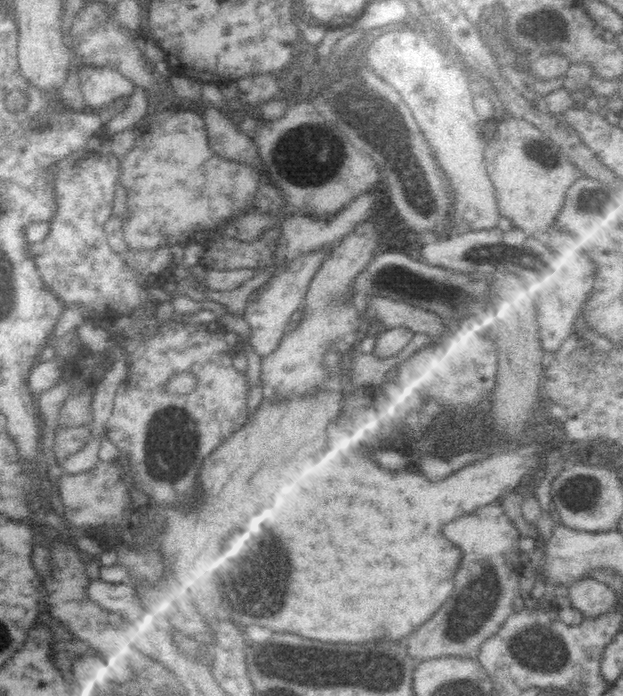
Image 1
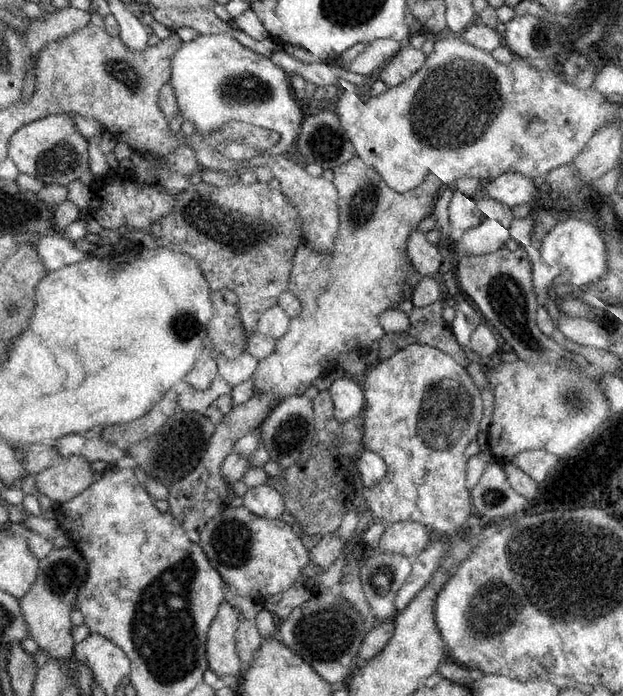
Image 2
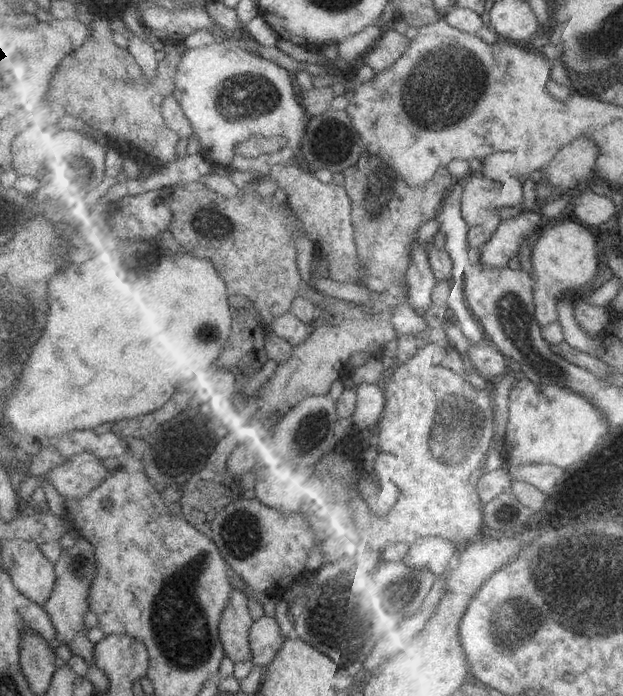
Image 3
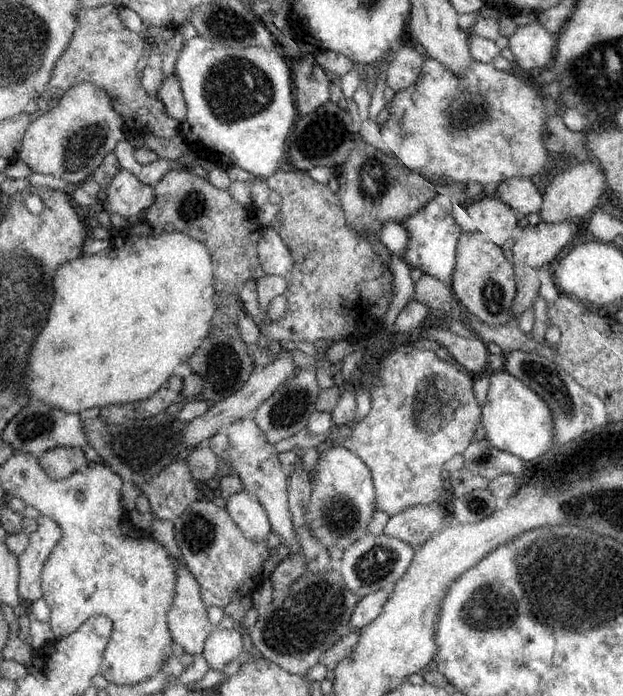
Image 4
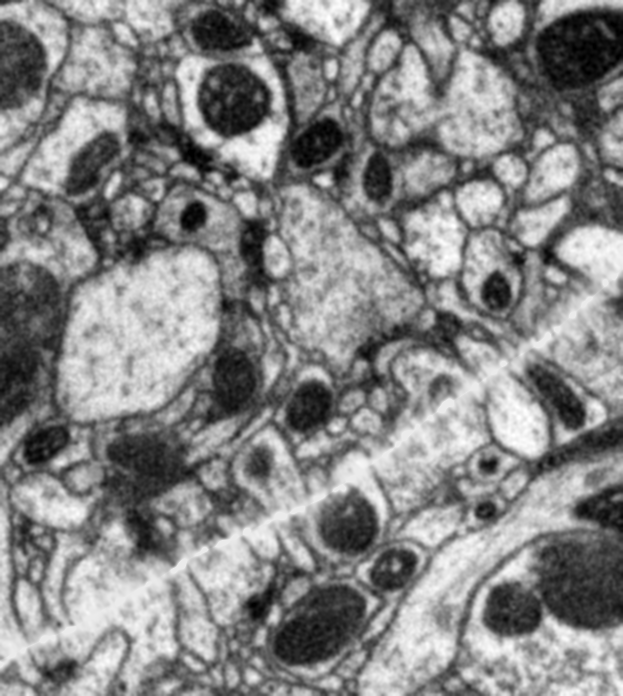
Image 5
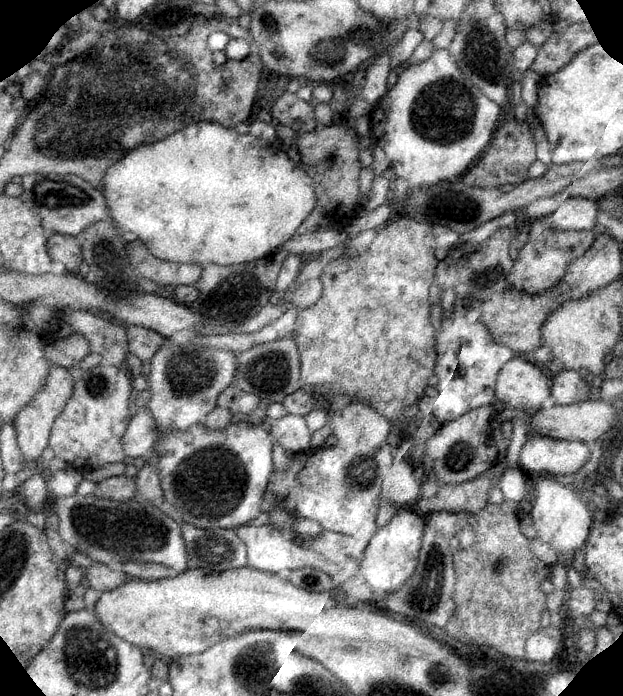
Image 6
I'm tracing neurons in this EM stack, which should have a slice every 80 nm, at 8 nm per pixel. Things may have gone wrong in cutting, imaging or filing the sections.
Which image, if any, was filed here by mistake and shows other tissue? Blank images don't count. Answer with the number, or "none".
1

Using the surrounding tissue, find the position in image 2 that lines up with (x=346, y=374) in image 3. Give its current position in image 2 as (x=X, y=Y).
(x=327, y=372)

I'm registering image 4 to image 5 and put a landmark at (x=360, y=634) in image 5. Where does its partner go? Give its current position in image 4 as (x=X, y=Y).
(x=343, y=625)

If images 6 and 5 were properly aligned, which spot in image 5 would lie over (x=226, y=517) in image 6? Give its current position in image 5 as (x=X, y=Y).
(x=381, y=535)

